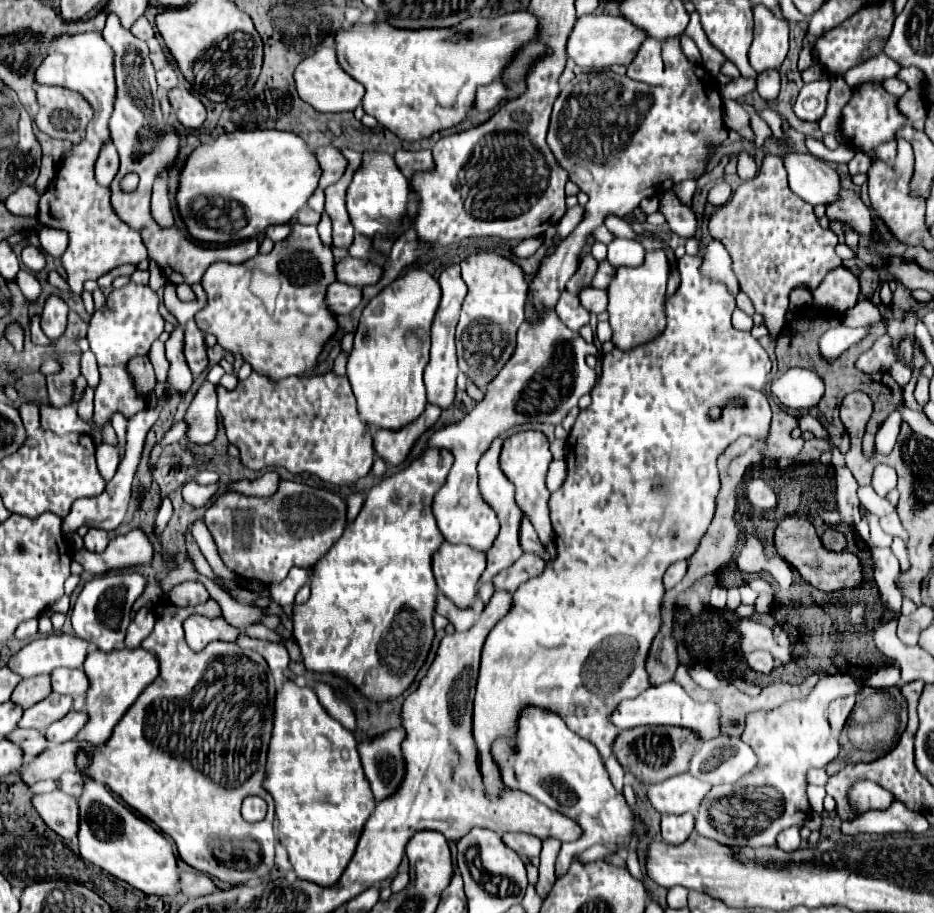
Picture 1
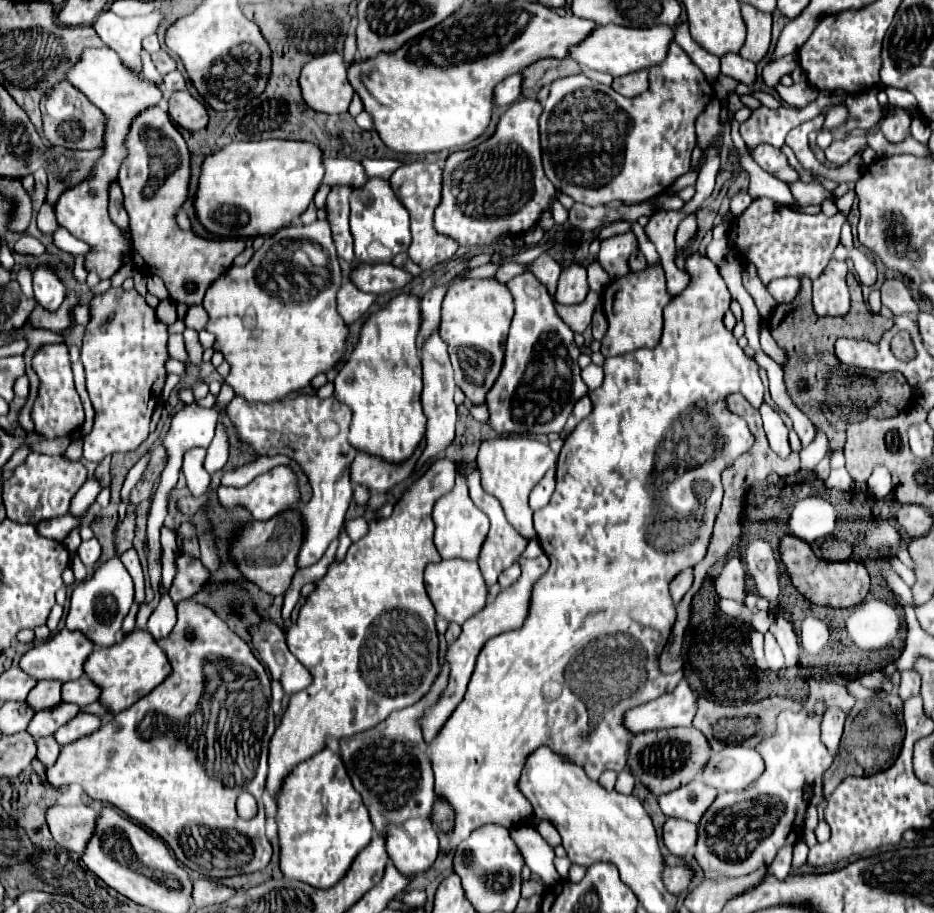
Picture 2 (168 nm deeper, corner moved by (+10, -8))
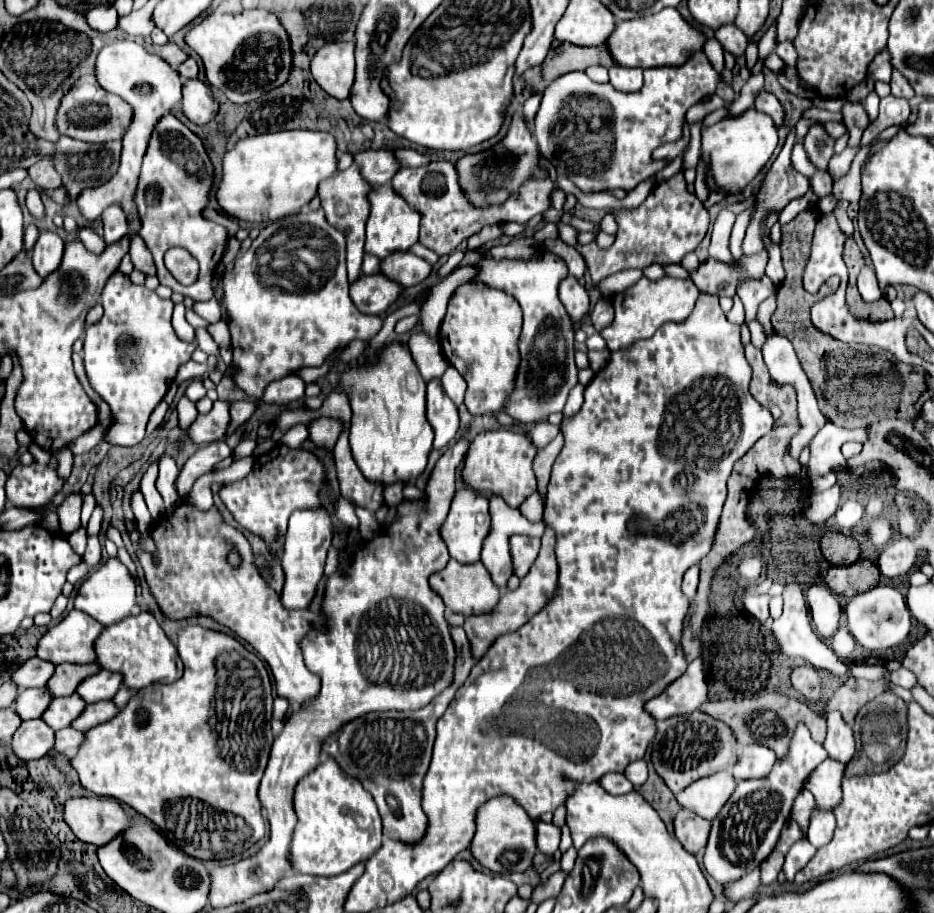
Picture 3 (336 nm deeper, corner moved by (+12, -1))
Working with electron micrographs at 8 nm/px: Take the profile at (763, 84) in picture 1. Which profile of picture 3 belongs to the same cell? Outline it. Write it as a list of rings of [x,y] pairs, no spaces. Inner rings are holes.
[[[725,25],[725,27],[717,29],[715,39],[721,43],[723,51],[731,53],[733,57],[743,57],[745,49],[749,45],[749,39],[735,25]]]

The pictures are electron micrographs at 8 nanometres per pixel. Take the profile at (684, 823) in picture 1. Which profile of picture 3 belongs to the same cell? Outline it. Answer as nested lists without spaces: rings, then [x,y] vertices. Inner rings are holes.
[[[681,809],[673,821],[675,837],[689,853],[699,853],[707,845],[709,827],[711,827],[711,823],[707,819],[699,817],[687,809]]]

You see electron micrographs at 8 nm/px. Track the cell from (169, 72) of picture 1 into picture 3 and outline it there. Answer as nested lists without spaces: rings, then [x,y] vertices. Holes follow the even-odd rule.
[[[187,59],[185,63],[181,63],[181,65],[177,67],[177,73],[179,73],[183,79],[191,79],[191,77],[197,77],[197,73],[199,73],[197,61],[195,61],[195,59]]]

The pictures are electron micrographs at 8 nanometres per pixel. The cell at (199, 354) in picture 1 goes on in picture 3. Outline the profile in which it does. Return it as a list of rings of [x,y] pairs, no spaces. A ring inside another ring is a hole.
[[[195,329],[195,337],[197,337],[197,347],[205,353],[217,353],[219,347],[215,345],[215,341],[211,339],[211,335],[205,329]]]

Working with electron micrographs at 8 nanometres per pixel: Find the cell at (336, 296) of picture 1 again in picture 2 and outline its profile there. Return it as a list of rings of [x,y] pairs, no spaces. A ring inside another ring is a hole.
[[[345,278],[343,290],[339,290],[339,298],[337,298],[337,310],[339,314],[345,318],[347,324],[353,324],[355,320],[359,320],[375,302],[375,294],[367,294],[361,292],[351,280]]]

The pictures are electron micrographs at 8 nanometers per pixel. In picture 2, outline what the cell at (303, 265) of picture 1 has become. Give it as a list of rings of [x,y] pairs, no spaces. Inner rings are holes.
[[[327,220],[277,230],[265,236],[263,246],[255,250],[247,266],[233,266],[229,272],[223,272],[207,290],[203,306],[209,314],[207,330],[217,336],[215,350],[221,350],[231,366],[225,384],[247,402],[273,402],[309,386],[313,376],[329,372],[345,356],[345,342],[349,338],[349,326],[339,316],[335,304],[341,284],[343,274]],[[315,252],[325,256],[323,264],[311,262]]]

